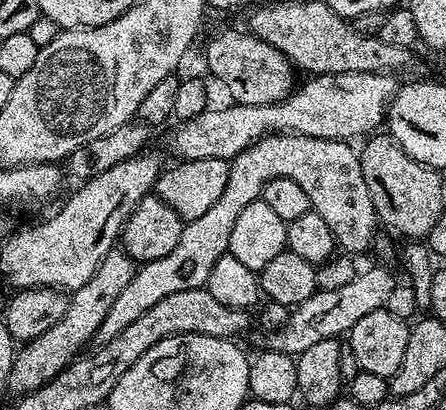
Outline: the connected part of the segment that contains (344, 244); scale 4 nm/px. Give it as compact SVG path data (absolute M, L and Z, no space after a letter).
M273 133L235 155L229 162L227 187L223 187L223 195L219 195L218 202L207 210L207 215L199 215L199 219L188 222L182 228L179 243L175 243L175 248L168 255L144 262L138 268L131 283L127 283L127 287L119 291L115 303L111 303L111 311L107 311L103 323L99 323L99 331L95 331L92 344L100 347L111 343L111 339L115 339L119 331L127 331L127 327L131 327L143 311L155 307L159 299L175 295L175 291L204 289L211 267L215 267L221 256L229 251L235 219L239 219L247 203L260 198L265 184L276 177L295 179L295 183L303 187L310 210L323 215L323 223L331 227L331 235L337 238L338 246L346 254L358 255L364 249L368 250L378 232L379 218L371 203L371 194L367 192L358 150L349 145L352 144L348 140L332 141L298 133Z

